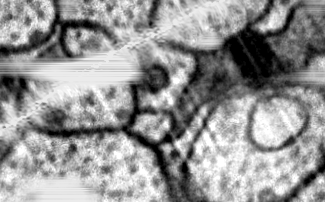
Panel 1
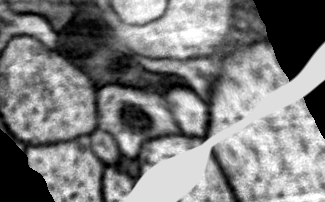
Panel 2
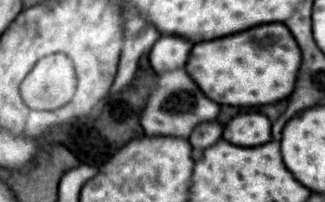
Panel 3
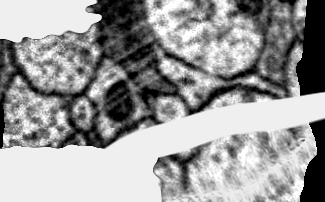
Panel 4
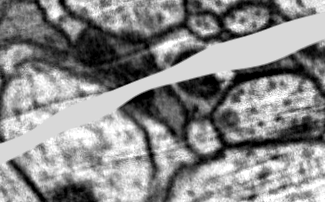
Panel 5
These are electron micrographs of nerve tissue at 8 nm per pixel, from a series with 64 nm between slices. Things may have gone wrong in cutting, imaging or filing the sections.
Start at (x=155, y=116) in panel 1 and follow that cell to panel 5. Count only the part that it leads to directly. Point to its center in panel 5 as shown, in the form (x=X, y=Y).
(x=200, y=135)

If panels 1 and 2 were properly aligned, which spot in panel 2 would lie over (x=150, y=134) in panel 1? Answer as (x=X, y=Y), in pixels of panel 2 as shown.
(x=200, y=115)

